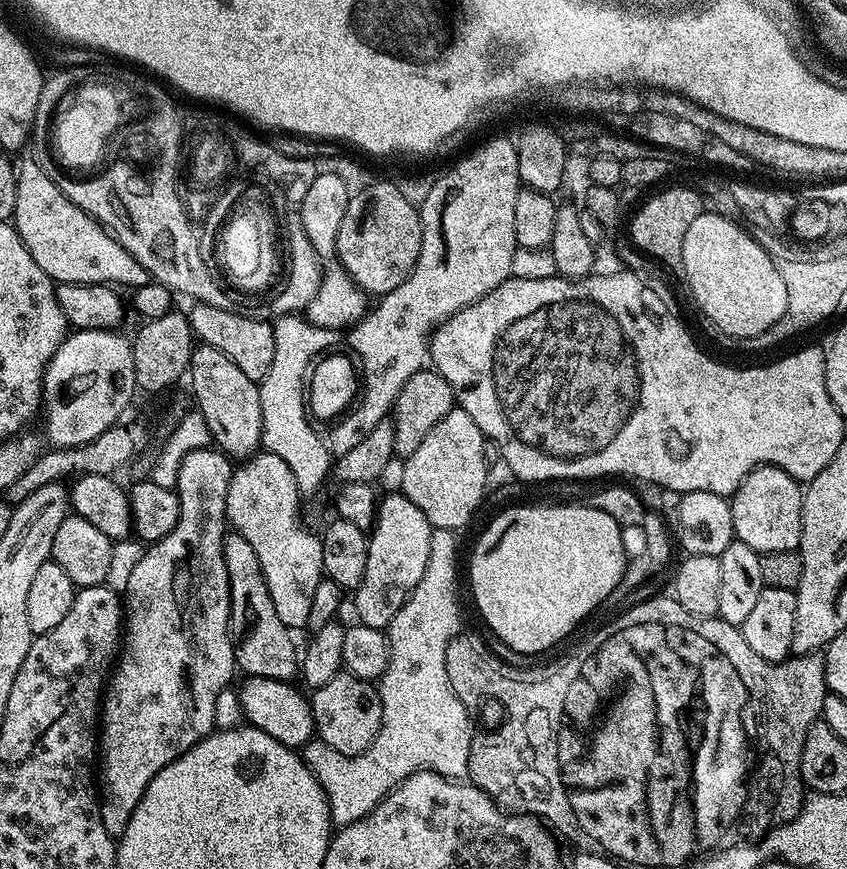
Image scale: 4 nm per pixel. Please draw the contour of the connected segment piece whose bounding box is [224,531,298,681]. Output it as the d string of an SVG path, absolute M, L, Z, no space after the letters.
M229 531L224 537L226 574L230 578L230 618L228 623L236 650L236 667L248 676L291 681L298 672L298 644L292 641L289 625L278 618L258 554L242 534Z

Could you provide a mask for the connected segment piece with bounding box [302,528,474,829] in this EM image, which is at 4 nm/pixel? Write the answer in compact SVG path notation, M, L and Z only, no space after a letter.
M451 528L432 529L432 537L430 538L430 558L426 562L426 574L422 574L418 586L414 586L414 590L408 595L408 601L402 606L402 610L393 612L392 619L389 620L386 625L390 658L388 659L386 670L380 675L378 681L378 691L380 693L380 701L382 702L382 726L378 730L374 742L370 742L370 746L366 750L362 750L362 754L358 754L357 756L338 754L338 750L334 750L334 746L326 746L319 738L309 740L302 749L305 766L315 774L318 778L318 782L324 787L324 793L326 794L328 805L330 806L330 818L337 829L350 826L354 822L358 822L366 814L370 814L370 810L374 810L374 806L378 806L382 803L399 784L404 783L405 778L412 776L415 772L436 772L440 776L457 782L463 781L465 777L467 777L474 725L472 723L472 717L469 716L466 710L466 706L462 706L458 694L454 694L454 690L450 686L450 678L446 678L446 646L462 628L462 625L460 625L460 600L456 597L456 536L457 533Z

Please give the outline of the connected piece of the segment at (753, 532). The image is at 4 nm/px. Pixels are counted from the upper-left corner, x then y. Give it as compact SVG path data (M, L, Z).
M772 464L757 466L730 498L735 539L746 542L755 552L794 552L802 538L804 488L786 470Z

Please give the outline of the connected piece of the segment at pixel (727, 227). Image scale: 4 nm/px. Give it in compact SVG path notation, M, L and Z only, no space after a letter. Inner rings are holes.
M705 210L690 230L686 230L686 242L682 242L682 275L688 279L688 288L696 299L704 316L724 336L750 337L762 334L773 326L788 305L786 286L782 274L772 259L743 232L732 220L715 216Z

